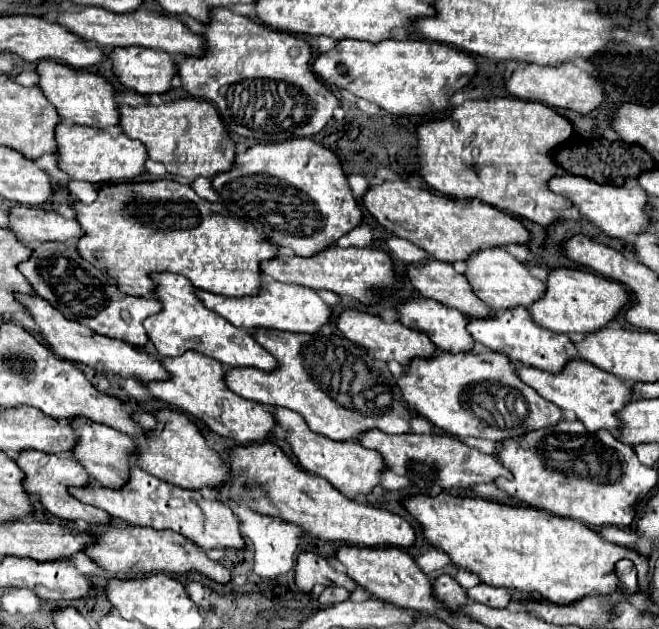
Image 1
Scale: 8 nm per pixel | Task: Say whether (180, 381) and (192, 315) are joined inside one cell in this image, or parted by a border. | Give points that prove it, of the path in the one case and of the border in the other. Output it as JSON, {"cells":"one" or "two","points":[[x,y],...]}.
{"cells":"two","points":[[160,357],[179,357],[189,350],[196,350],[199,351],[199,354],[214,358],[227,368]]}

